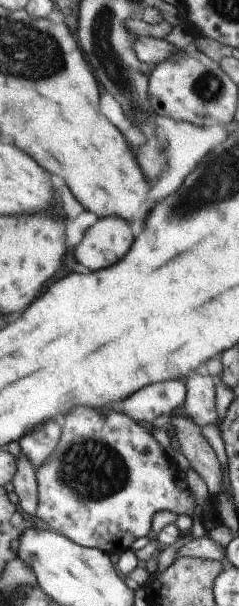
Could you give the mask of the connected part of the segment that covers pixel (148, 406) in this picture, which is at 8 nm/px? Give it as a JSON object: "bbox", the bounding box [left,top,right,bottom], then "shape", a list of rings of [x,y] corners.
{"bbox":[123,379,187,424],"shape":[[[183,379],[151,384],[123,402],[123,414],[135,422],[158,424],[181,411],[187,394]]]}

